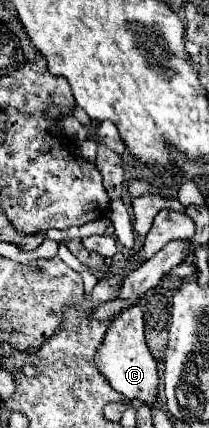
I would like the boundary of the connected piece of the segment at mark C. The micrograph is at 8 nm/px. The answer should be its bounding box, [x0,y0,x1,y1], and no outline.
[97,306,157,406]

